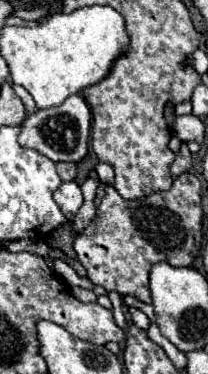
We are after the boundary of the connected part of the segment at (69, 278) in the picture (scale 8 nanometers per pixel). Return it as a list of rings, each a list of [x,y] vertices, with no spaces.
[[[54,260],[54,272],[68,284],[68,286],[80,286],[80,288],[92,288],[94,284],[88,278],[80,278],[64,260]]]

